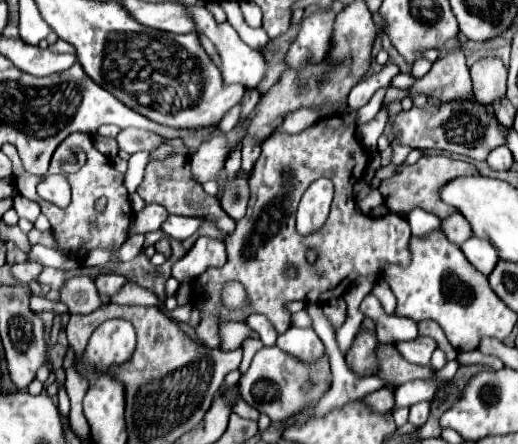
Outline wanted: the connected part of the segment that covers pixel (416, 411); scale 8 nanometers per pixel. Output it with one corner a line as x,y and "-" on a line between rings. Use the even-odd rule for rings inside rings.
419,402
419,404
413,404
413,406
411,406
409,422
411,422
415,428
421,428
421,426
427,422
427,416
429,416
429,402

